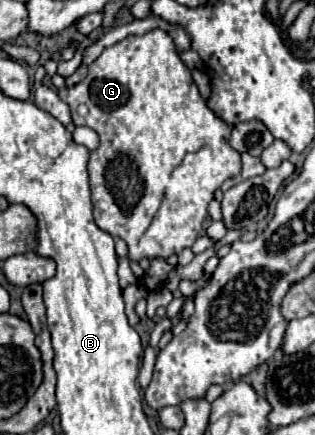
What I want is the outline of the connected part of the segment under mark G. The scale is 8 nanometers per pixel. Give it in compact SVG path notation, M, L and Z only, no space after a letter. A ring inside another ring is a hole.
M161 29L145 35L129 35L117 45L103 49L95 65L89 65L89 75L73 87L59 89L59 97L71 107L73 123L91 127L101 139L89 157L95 223L113 237L121 237L129 245L129 259L135 261L143 257L167 259L191 247L203 231L213 193L225 179L239 177L241 155L229 145L231 127L207 107L173 39ZM79 105L87 107L87 115L77 113Z

